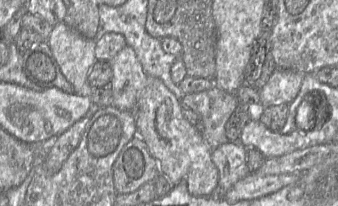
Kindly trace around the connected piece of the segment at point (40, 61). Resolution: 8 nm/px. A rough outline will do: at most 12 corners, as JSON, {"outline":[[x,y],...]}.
{"outline":[[47,41],[23,53],[29,89],[73,85],[62,74]]}

